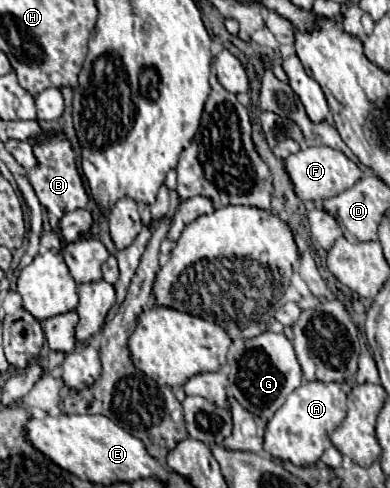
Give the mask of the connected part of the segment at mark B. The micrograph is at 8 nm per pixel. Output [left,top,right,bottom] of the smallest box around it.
[30,135,88,229]

